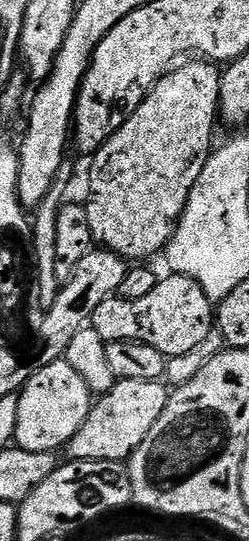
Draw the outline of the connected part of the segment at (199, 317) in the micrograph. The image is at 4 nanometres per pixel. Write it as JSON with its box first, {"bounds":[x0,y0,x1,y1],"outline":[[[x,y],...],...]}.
{"bounds":[91,273,215,359],"outline":[[[177,273],[166,276],[162,276],[155,291],[143,295],[143,299],[128,301],[119,295],[103,299],[103,303],[95,307],[91,327],[103,335],[106,343],[147,343],[167,359],[196,352],[207,335],[215,329],[215,305],[195,279]]]}

